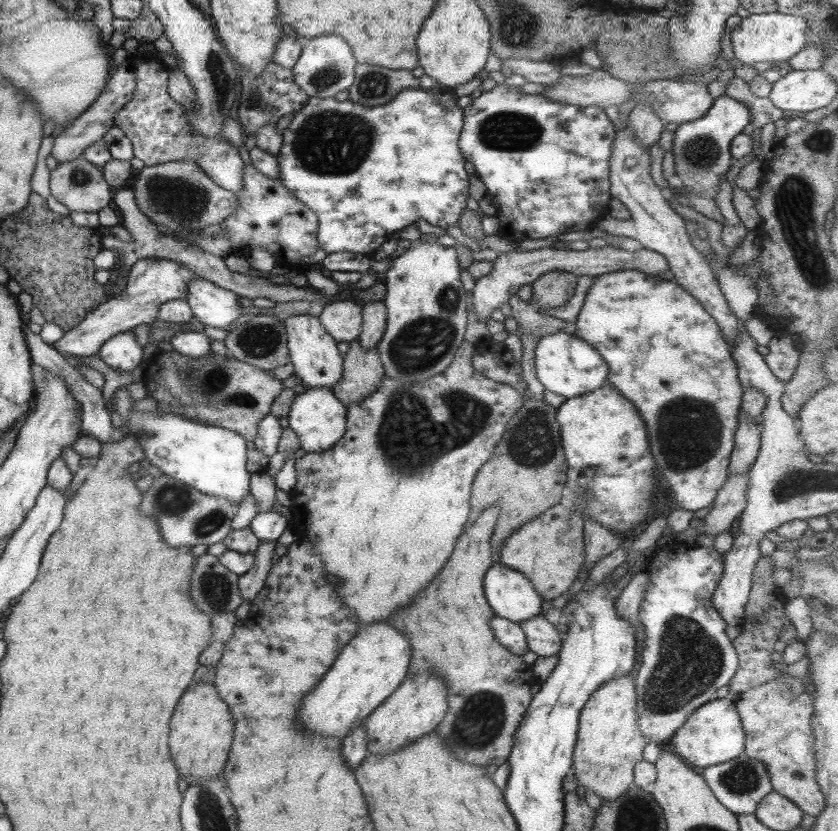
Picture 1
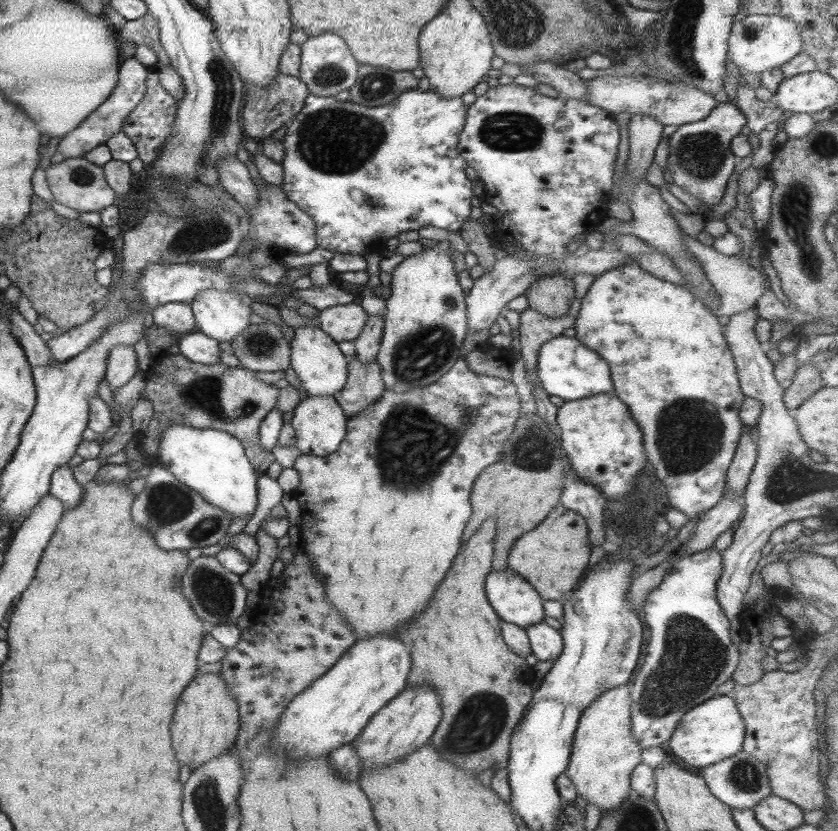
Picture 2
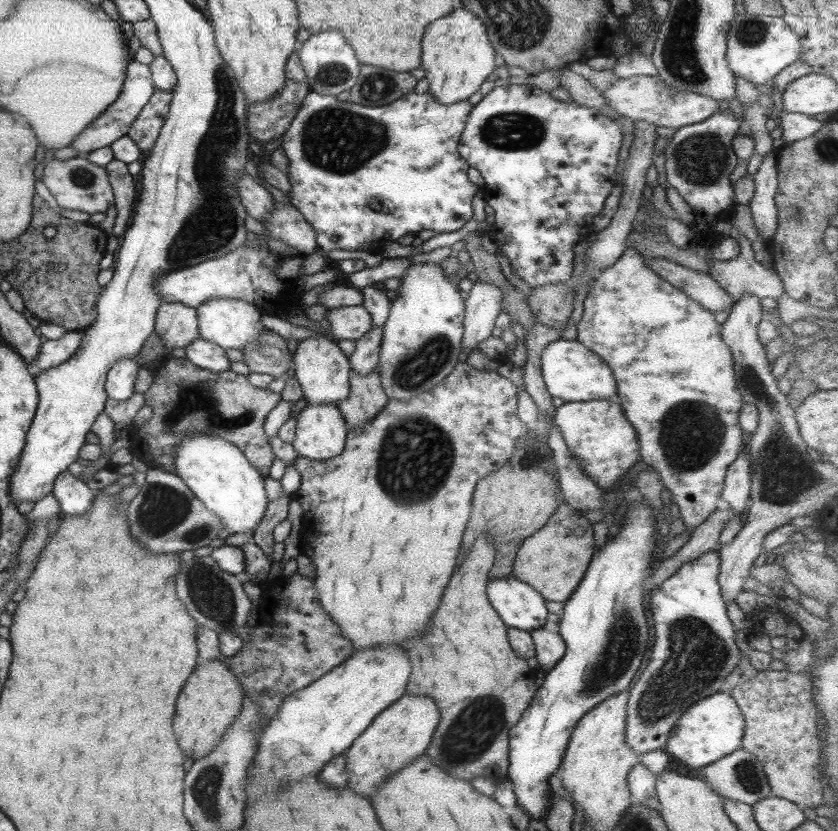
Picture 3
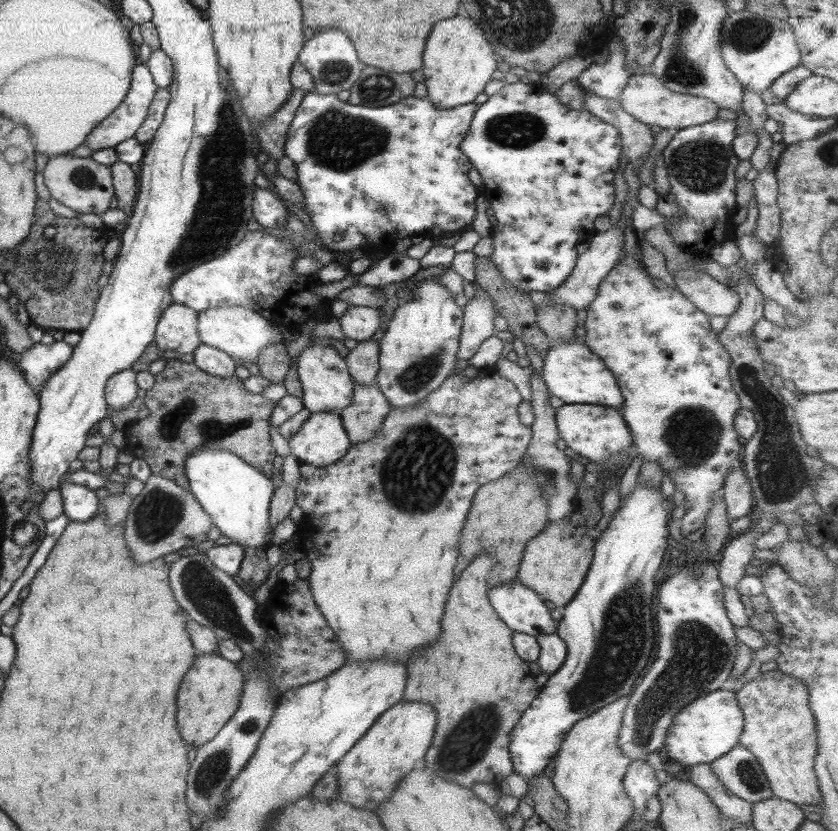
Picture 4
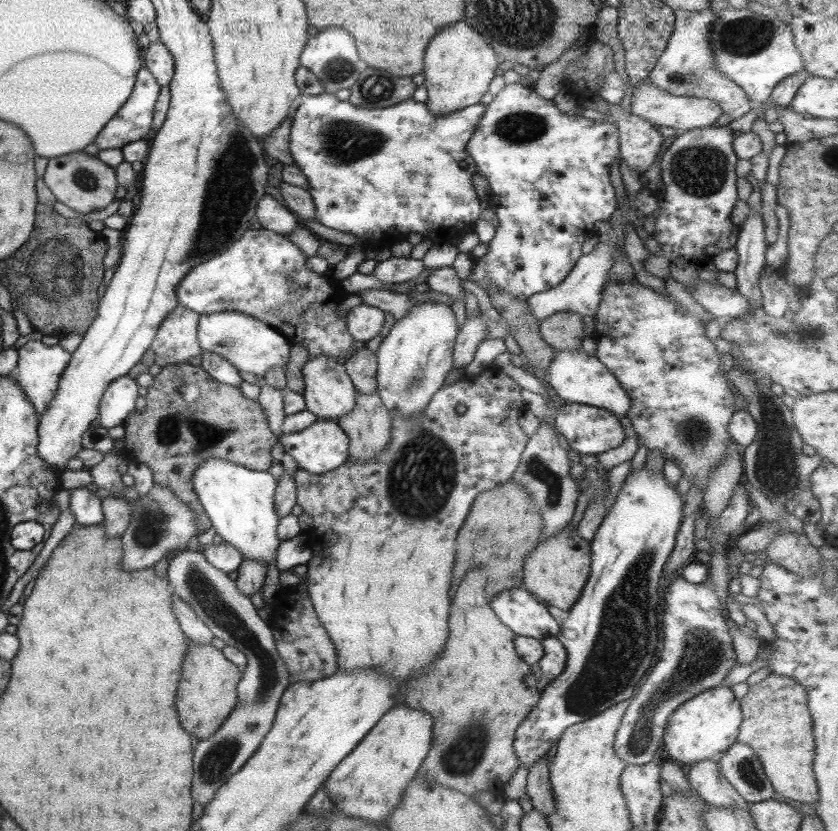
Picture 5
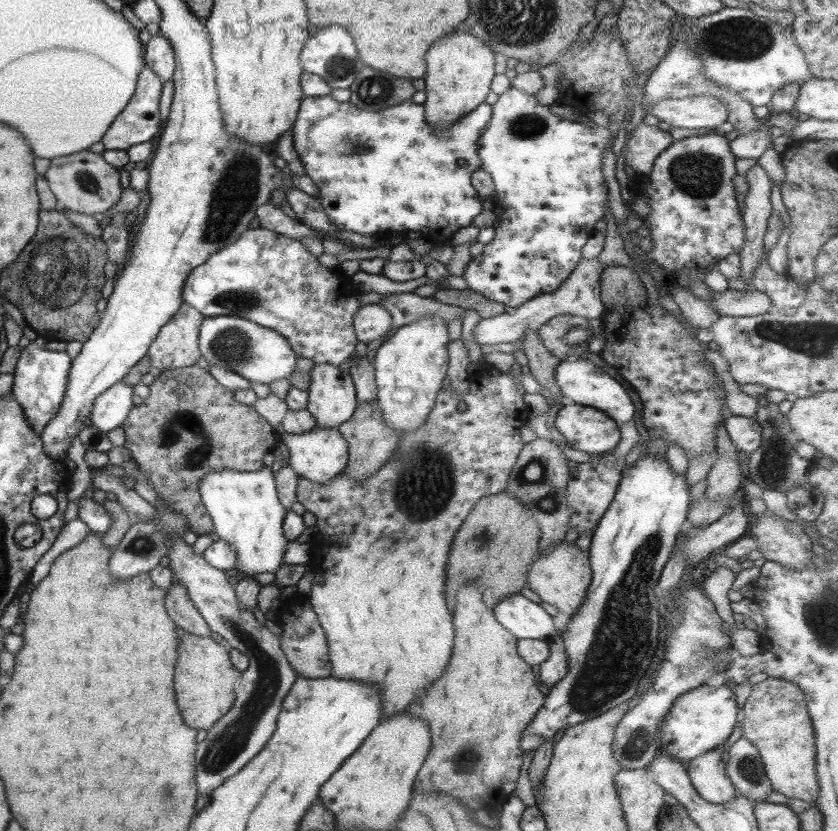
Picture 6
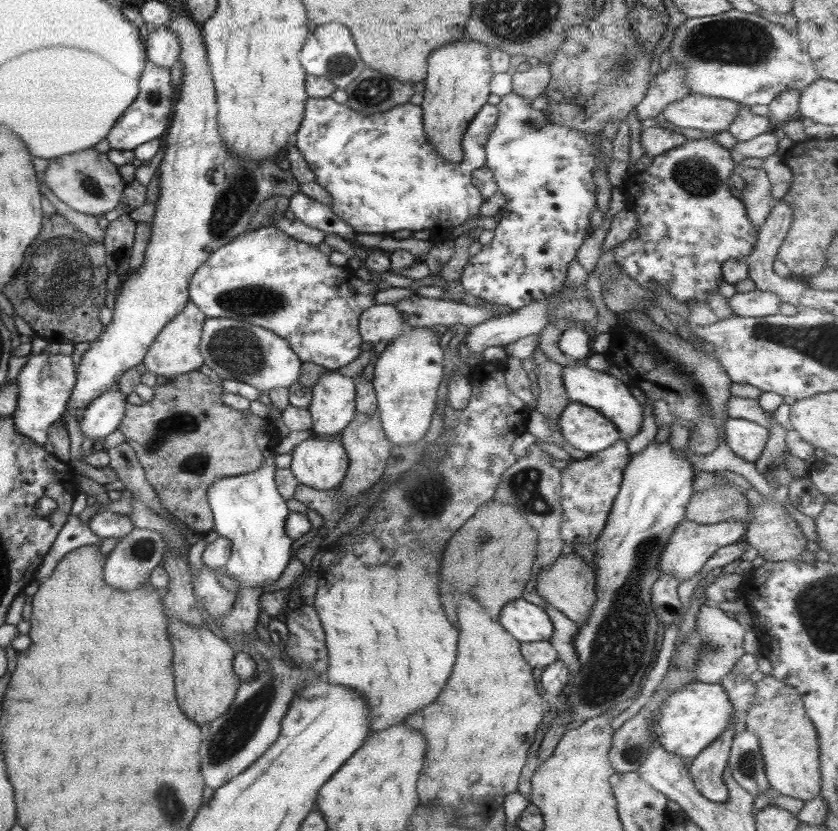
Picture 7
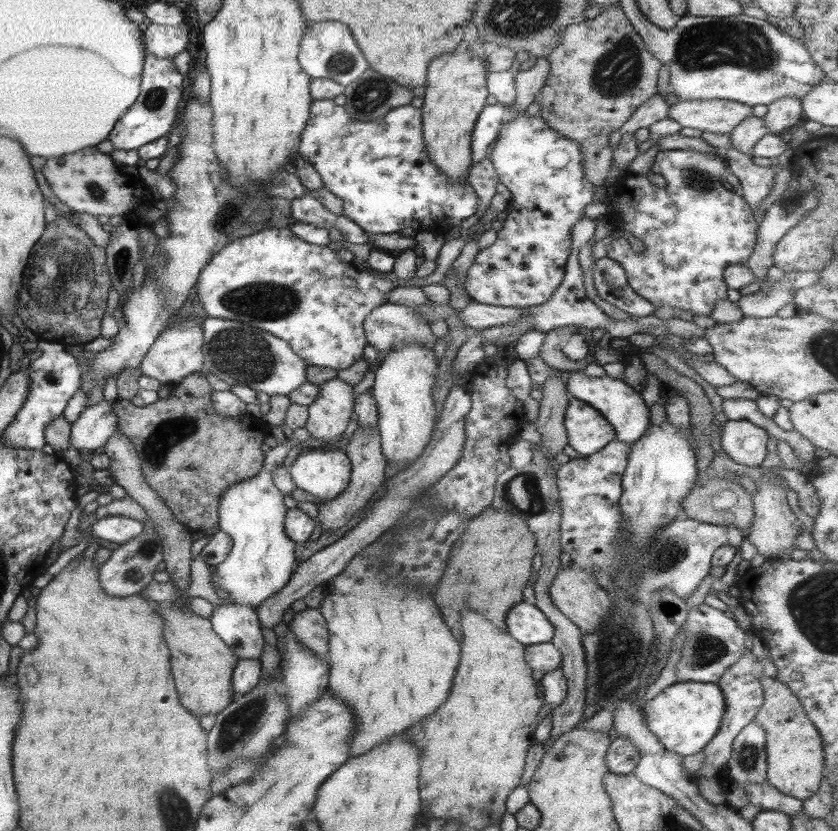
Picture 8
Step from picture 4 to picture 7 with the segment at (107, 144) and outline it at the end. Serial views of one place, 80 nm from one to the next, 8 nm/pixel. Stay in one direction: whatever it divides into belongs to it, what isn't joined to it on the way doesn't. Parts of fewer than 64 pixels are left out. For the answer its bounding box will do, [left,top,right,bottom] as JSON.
[105,61,175,150]

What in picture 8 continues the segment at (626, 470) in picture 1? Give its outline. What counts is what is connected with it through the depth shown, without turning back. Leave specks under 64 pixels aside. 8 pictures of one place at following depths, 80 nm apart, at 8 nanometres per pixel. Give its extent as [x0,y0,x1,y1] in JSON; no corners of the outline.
[563,397,615,457]

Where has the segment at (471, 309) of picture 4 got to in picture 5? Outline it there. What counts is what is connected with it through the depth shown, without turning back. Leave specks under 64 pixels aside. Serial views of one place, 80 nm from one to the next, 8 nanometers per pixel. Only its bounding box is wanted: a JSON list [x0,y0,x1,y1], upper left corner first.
[452,318,488,368]

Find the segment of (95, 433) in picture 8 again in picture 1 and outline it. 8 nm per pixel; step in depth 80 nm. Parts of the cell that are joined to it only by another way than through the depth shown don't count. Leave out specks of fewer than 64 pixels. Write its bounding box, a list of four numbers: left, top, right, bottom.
[95,330,142,372]

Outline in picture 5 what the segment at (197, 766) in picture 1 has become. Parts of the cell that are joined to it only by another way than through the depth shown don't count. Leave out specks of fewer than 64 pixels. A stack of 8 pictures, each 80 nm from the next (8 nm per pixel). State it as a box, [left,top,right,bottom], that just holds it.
[175,638,242,741]

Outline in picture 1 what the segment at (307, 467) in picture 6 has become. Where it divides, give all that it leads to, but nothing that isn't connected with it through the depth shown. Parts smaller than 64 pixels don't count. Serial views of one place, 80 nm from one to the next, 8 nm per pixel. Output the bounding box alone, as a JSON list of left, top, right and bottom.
[288,388,346,453]

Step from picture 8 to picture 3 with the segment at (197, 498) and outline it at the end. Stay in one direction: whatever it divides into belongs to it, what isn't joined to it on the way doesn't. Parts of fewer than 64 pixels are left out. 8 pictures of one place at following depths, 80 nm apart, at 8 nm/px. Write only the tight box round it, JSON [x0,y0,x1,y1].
[128,355,280,478]

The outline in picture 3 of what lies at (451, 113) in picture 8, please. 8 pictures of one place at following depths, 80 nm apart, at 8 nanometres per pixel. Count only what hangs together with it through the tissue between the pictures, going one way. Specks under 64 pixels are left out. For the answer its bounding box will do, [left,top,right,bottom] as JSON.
[420,8,495,105]

